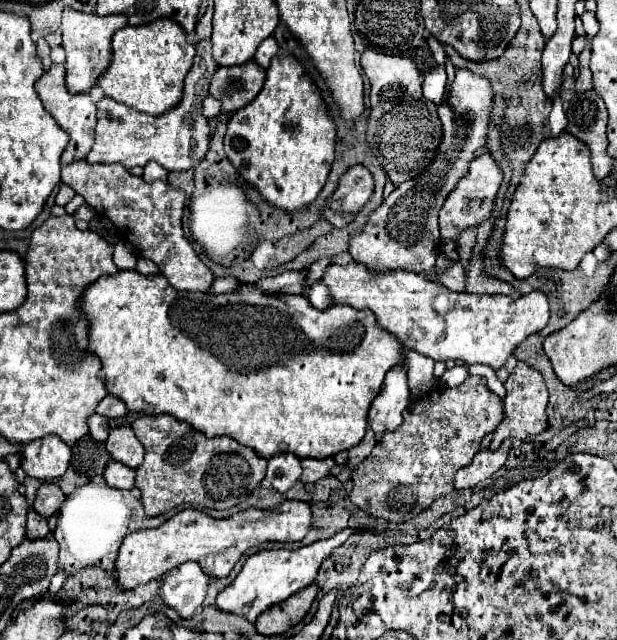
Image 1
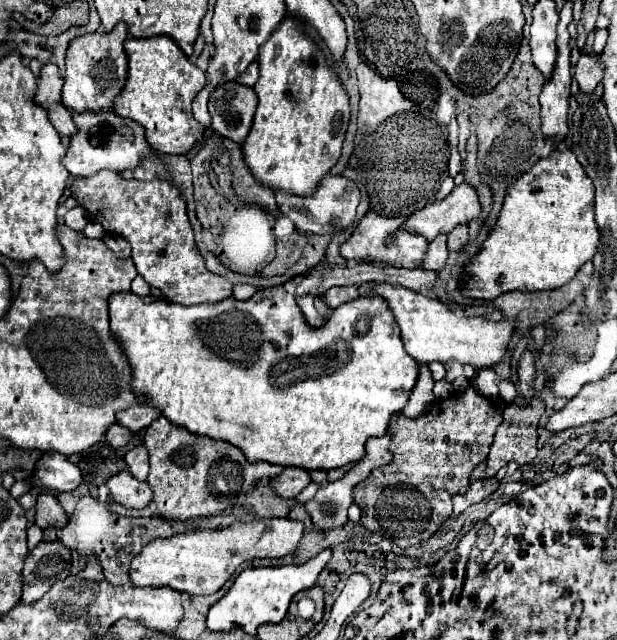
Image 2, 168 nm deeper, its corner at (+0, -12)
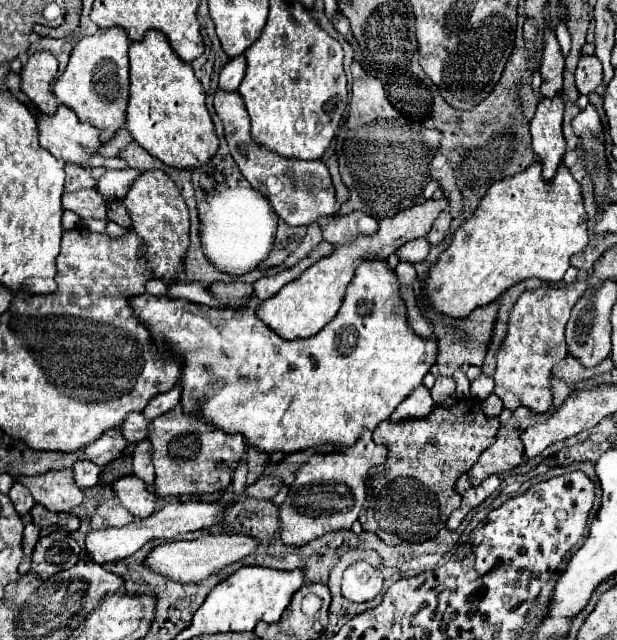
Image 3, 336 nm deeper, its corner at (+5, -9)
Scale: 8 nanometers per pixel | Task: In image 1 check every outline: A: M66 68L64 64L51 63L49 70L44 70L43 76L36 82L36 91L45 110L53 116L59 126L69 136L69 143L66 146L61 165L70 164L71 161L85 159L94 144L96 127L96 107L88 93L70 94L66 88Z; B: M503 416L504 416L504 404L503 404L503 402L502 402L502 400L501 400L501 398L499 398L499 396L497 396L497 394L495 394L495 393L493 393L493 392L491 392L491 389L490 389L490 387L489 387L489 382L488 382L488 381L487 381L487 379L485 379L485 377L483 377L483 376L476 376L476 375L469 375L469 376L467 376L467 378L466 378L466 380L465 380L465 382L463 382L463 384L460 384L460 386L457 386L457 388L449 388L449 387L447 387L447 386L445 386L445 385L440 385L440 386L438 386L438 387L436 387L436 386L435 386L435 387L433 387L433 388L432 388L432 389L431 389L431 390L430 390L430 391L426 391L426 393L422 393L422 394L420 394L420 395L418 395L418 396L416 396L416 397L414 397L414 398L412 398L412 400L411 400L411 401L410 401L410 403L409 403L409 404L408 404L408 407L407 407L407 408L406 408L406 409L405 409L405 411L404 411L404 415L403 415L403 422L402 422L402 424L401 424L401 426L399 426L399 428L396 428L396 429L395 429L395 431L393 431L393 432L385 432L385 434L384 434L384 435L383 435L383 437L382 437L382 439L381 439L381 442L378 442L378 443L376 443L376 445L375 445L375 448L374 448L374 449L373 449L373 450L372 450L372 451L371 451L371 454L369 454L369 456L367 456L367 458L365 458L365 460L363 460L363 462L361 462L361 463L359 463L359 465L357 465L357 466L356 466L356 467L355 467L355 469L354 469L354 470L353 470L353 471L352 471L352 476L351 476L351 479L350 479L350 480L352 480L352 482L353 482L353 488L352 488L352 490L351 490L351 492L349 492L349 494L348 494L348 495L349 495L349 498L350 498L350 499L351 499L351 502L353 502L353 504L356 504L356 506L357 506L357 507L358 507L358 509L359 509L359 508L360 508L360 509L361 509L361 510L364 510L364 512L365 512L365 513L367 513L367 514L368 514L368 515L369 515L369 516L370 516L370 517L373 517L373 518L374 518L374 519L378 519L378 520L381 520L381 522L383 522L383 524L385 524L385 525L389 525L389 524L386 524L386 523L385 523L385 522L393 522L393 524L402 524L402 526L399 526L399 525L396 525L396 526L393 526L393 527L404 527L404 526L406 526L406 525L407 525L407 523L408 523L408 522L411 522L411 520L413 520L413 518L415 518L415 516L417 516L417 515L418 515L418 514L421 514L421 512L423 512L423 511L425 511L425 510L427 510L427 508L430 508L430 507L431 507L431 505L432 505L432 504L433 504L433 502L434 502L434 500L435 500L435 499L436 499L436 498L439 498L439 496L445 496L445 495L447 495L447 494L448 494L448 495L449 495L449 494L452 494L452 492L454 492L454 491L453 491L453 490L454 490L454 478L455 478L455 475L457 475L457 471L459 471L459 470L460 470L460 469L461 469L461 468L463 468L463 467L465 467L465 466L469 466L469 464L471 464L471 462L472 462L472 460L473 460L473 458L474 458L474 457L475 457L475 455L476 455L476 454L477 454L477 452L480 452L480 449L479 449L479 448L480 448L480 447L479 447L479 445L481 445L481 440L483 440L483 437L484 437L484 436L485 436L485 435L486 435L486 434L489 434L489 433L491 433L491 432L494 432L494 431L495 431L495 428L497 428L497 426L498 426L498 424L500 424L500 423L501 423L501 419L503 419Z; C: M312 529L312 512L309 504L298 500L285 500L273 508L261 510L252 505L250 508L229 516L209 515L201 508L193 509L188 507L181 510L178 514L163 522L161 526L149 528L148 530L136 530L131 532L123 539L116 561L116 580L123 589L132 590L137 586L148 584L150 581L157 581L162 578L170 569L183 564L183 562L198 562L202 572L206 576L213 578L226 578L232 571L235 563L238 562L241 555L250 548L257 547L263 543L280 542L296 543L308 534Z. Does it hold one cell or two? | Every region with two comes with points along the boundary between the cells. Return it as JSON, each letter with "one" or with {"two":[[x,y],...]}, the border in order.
{"A":"one","B":"one","C":"one"}

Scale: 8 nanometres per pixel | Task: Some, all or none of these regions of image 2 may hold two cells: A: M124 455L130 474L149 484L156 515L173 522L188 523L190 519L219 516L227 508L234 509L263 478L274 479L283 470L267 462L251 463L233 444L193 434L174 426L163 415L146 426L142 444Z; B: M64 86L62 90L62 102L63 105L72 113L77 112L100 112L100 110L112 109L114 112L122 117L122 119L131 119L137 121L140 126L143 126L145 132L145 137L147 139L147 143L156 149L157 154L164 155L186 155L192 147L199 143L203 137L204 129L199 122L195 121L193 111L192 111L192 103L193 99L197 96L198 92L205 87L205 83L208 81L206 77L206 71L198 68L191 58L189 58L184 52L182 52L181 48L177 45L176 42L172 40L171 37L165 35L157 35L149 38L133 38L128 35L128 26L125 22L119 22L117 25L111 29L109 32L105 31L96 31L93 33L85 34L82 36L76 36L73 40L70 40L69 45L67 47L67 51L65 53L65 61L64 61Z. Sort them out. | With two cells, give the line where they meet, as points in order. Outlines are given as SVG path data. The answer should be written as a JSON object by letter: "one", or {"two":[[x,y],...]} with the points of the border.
{"A":{"two":[[141,445],[148,455],[149,468],[146,480]]},"B":{"two":[[128,35],[122,44],[127,63],[126,77],[124,85],[112,103],[112,108]]}}

